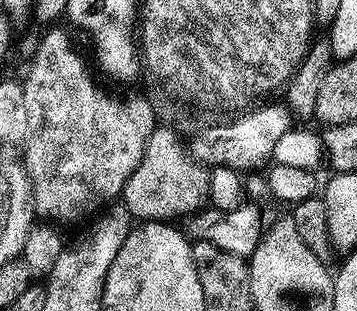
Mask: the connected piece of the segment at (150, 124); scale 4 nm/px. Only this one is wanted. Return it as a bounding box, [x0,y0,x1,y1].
[22,25,158,225]

